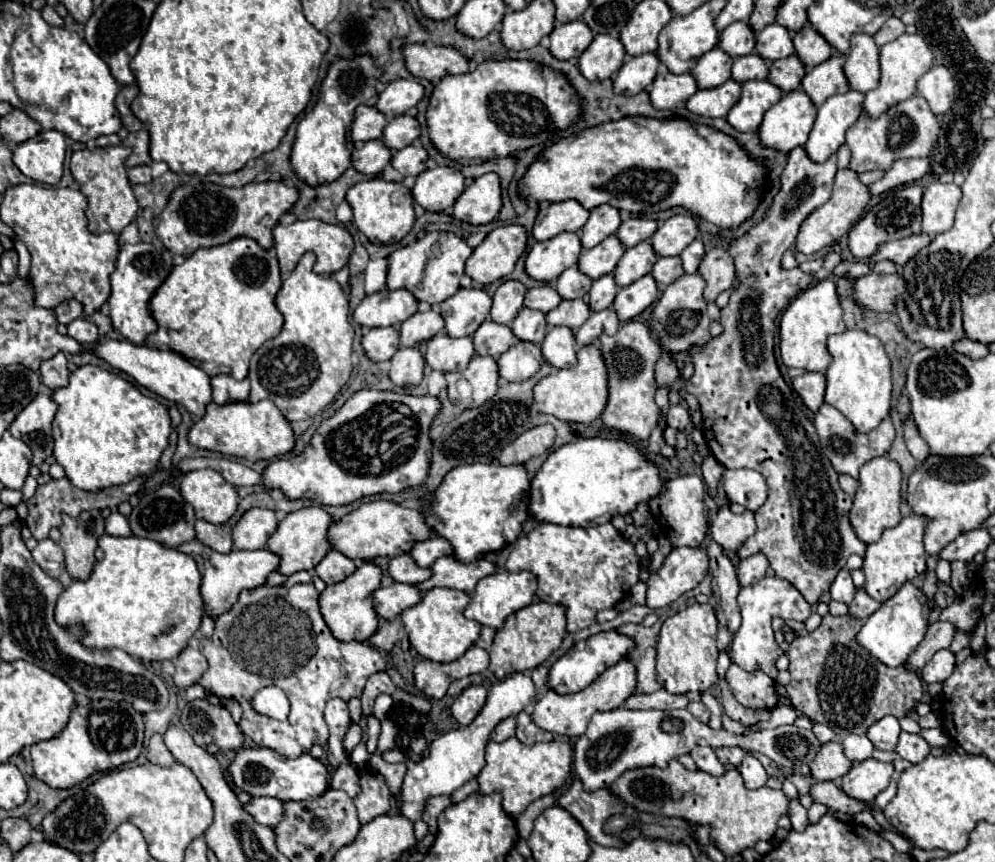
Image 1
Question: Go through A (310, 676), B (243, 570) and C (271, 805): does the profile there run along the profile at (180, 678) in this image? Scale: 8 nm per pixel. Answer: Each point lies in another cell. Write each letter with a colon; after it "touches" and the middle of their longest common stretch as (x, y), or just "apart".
A: touches (207, 665)
B: apart
C: apart

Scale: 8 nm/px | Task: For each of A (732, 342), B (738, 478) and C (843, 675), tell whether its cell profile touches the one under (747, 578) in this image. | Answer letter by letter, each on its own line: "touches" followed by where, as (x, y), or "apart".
A: touches (757, 552)
B: apart
C: apart

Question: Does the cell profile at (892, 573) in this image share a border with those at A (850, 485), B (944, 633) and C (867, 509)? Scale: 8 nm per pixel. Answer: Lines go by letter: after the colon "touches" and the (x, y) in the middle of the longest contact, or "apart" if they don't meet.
A: apart
B: apart
C: touches (884, 530)

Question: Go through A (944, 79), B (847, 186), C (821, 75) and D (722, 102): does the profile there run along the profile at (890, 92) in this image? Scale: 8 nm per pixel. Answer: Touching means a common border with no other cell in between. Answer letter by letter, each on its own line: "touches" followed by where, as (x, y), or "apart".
A: touches (920, 77)
B: apart
C: apart
D: apart

